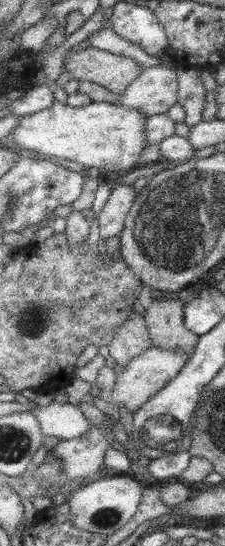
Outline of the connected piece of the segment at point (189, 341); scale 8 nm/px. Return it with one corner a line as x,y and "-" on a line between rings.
156,298
145,310
149,338
158,348
180,350
188,357
194,354
199,335
184,325
184,301
179,298

